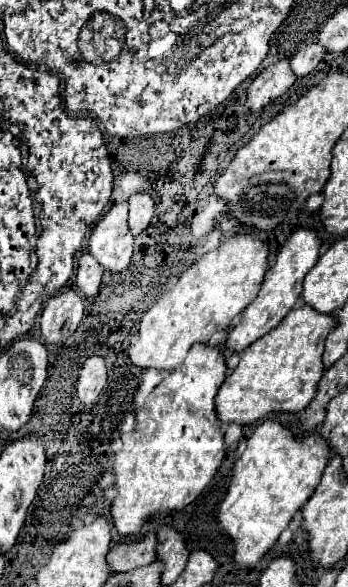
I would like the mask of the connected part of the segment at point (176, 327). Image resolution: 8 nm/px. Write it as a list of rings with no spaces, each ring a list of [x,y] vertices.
[[[241,233],[231,237],[229,241],[223,241],[215,251],[209,251],[199,261],[195,261],[187,271],[179,275],[177,283],[165,295],[161,295],[155,305],[151,305],[145,311],[139,325],[139,339],[129,347],[131,363],[141,369],[155,367],[159,371],[165,371],[165,369],[173,371],[183,363],[187,351],[195,343],[207,343],[213,333],[227,329],[231,319],[237,313],[241,313],[257,297],[263,275],[267,271],[267,253],[269,251],[265,243],[261,243],[259,239],[253,239],[251,235]]]

